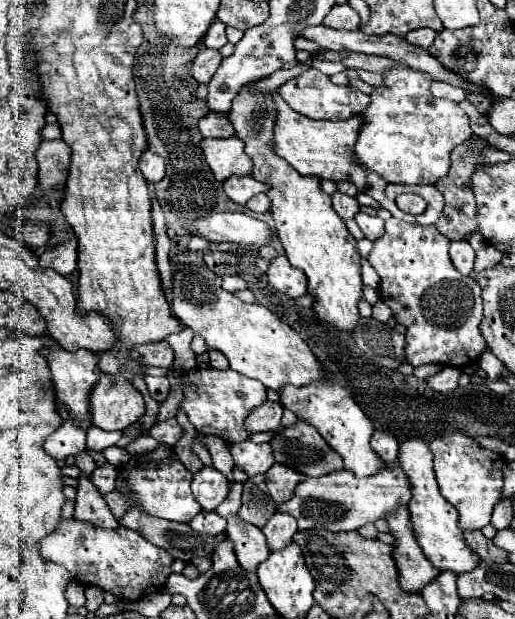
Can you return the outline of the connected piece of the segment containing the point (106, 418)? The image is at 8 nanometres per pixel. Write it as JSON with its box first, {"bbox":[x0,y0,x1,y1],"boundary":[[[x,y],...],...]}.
{"bbox":[92,377,144,431],"boundary":[[[118,377],[118,383],[112,379],[100,379],[98,387],[92,391],[92,425],[104,431],[122,431],[144,413],[144,399],[130,381]]]}

